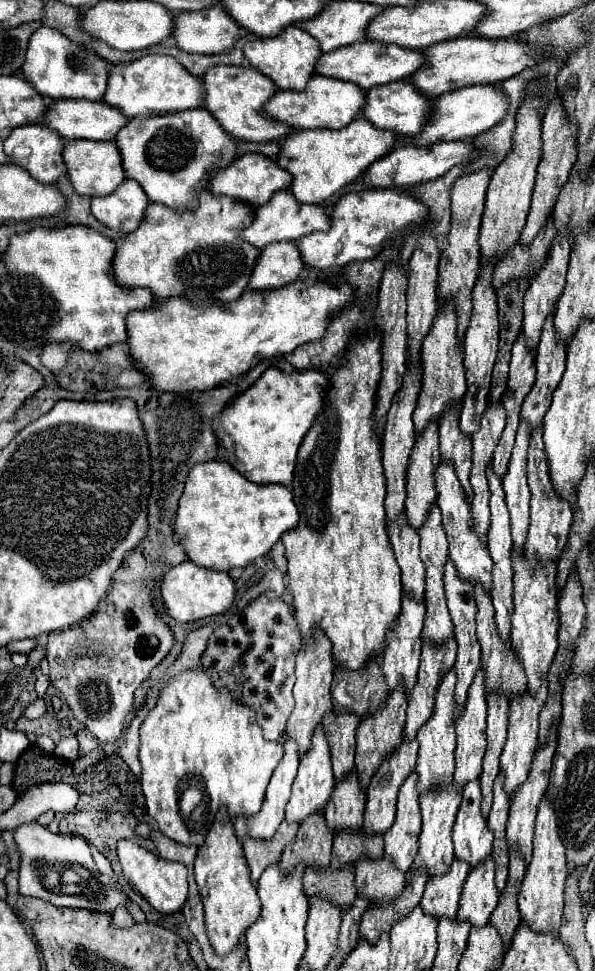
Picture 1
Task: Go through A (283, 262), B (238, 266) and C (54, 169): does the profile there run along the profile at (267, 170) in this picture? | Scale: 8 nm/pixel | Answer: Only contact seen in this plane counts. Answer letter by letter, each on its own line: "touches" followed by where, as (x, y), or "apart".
A: apart
B: touches (230, 198)
C: apart

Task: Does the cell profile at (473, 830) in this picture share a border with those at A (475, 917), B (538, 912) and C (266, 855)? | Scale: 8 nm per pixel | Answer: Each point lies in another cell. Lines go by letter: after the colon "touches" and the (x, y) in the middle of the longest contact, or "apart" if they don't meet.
A: touches (481, 861)
B: apart
C: apart

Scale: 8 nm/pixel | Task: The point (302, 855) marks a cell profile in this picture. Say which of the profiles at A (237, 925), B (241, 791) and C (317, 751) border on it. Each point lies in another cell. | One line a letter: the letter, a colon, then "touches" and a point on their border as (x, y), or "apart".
A: apart
B: apart
C: touches (310, 814)

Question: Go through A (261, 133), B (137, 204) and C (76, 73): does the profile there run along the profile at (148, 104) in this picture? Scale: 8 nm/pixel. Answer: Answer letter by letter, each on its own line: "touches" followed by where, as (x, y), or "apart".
A: touches (203, 91)
B: apart
C: touches (106, 82)

